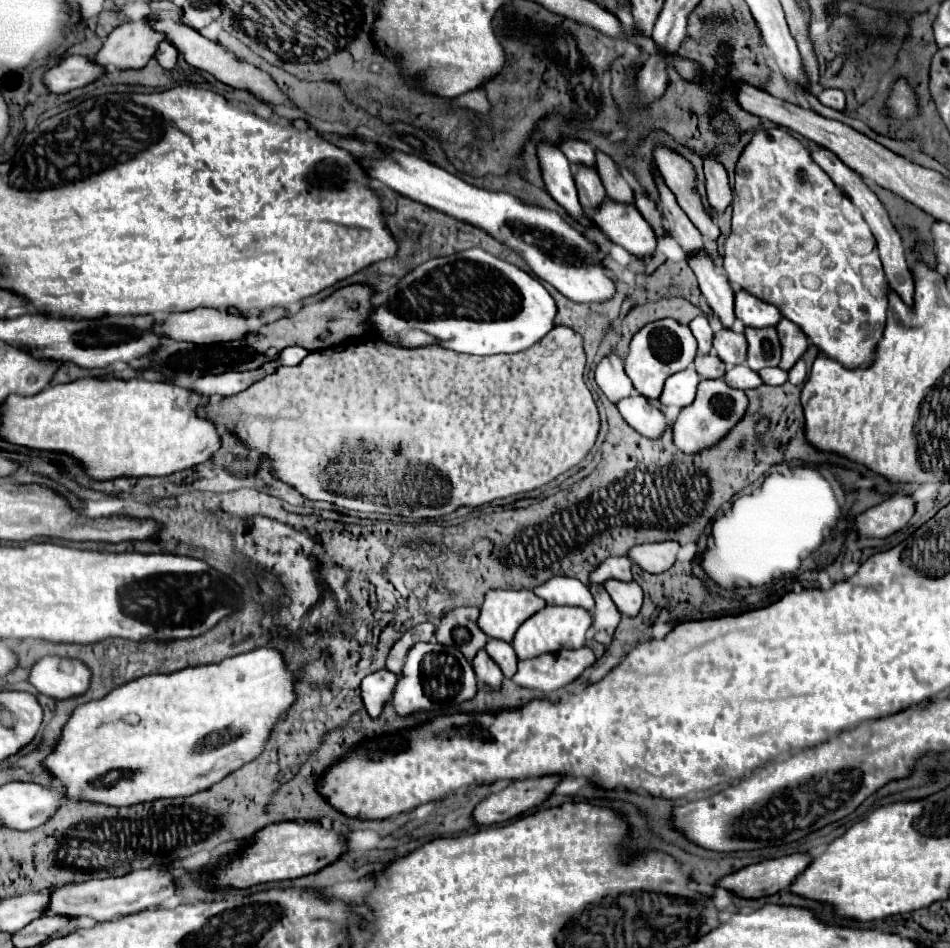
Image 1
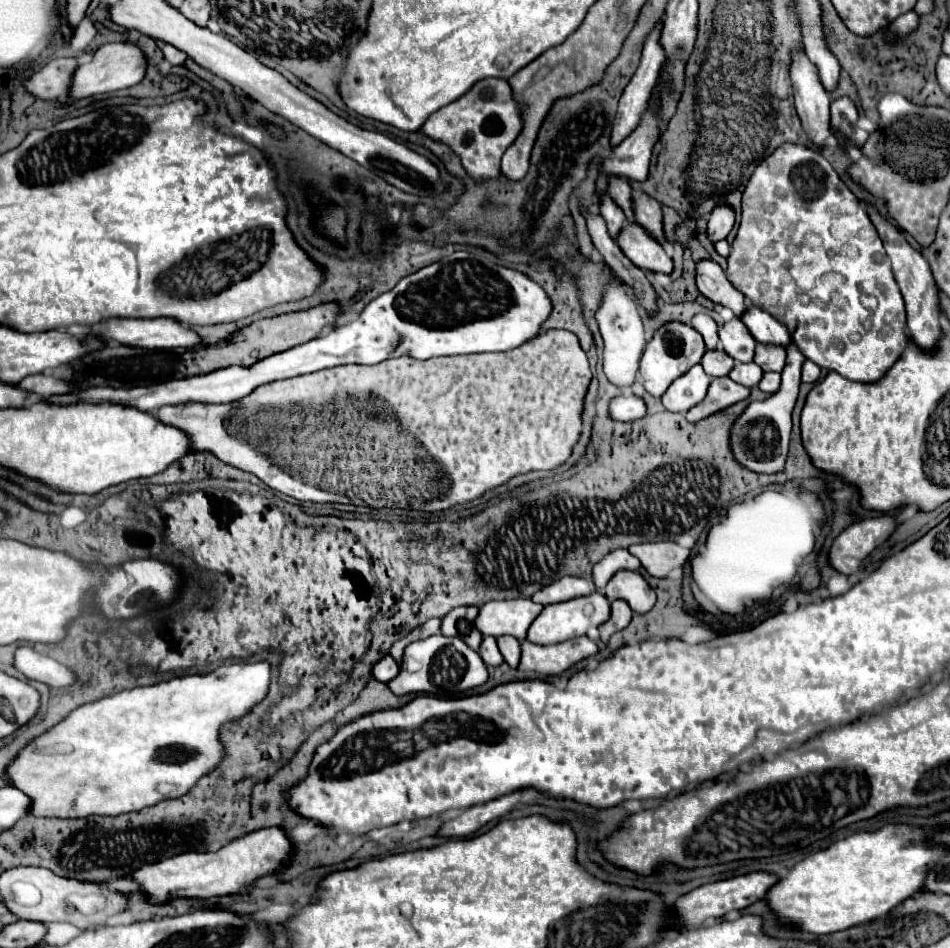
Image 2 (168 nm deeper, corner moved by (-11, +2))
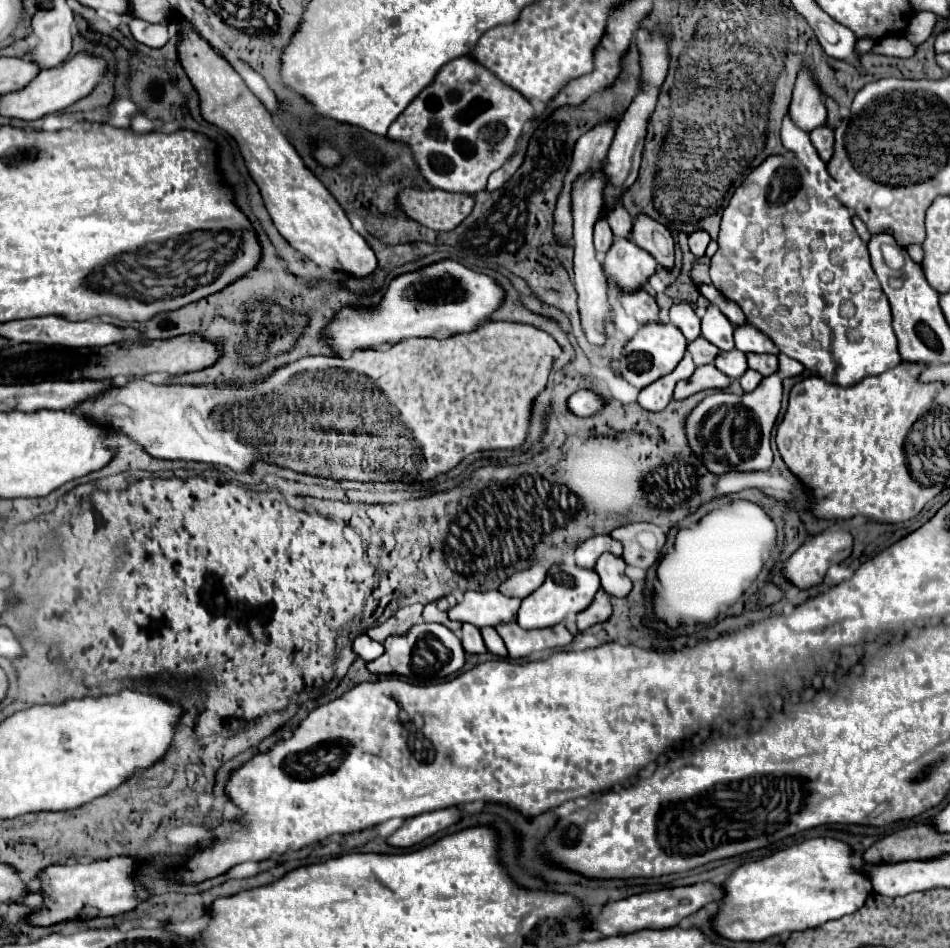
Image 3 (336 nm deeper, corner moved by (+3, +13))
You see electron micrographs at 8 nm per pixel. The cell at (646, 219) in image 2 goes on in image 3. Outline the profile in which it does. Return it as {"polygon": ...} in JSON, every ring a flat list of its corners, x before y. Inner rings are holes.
{"polygon":[[641,213,641,217,635,217,633,221,633,239,635,245,639,245,641,249,649,251,659,265,671,269,673,267,673,237,667,231,665,225,653,221,651,217,645,217,645,213]]}

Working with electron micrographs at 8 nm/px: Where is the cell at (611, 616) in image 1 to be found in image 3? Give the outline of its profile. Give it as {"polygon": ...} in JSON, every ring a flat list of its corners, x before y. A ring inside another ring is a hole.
{"polygon":[[599,589,595,595,595,601,577,615,577,627,579,627,579,631,585,631,595,623,607,621,611,617,611,613,613,613,611,597,603,589]]}

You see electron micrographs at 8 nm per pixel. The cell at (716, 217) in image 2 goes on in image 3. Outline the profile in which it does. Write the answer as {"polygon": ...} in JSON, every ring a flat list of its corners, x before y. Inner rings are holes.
{"polygon":[[697,229,697,231,693,231,693,233,689,235,689,247,691,247,691,251,693,251,697,257,701,257,701,255,705,253,709,241,711,241,711,237,709,237,709,233,703,231,703,229]]}

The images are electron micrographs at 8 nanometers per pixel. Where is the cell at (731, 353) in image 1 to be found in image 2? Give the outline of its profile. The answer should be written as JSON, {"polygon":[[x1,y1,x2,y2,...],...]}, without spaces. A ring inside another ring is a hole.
{"polygon":[[733,318,725,322,719,328,719,340,723,350,737,362,751,362,755,352,755,340,751,340,751,334,747,328,743,328,743,322,739,318]]}

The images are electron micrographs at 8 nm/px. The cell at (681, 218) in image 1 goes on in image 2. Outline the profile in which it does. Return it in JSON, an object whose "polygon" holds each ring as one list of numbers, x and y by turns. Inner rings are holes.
{"polygon":[[703,260,697,264,697,288,707,300,733,310,739,318,747,310,745,296,735,290,729,280,725,280,721,266,713,260]]}

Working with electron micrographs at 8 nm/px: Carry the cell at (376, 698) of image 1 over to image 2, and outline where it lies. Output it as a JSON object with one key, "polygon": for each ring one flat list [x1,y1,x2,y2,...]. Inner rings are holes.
{"polygon":[[387,654,387,656,383,656,375,666,373,666,373,676,379,680,379,682,389,682,389,680,393,680,393,676,397,676,397,672,399,672,399,664]]}

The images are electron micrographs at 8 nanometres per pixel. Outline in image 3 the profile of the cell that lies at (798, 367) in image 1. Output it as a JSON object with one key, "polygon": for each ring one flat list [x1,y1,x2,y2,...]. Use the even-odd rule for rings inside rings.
{"polygon":[[779,353,779,371,781,371,781,377,795,377,795,375,801,375,805,367,799,361,787,357,785,353]]}

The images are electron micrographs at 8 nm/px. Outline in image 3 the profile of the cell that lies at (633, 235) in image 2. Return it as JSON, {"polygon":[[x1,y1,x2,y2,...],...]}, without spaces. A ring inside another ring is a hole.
{"polygon":[[615,239,603,259,603,269,609,275,609,283,623,291,639,289,657,269,657,261,643,249,637,249,633,241]]}

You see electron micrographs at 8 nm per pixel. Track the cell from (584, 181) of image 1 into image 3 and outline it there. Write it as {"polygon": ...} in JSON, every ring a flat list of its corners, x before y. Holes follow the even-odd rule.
{"polygon":[[601,217,597,219,593,237,595,237,595,249,597,249,597,253,599,253,599,255,607,253,607,249,609,249,611,243,613,243,613,233,611,233,611,229,609,229,607,219,605,219,605,221,601,221]]}

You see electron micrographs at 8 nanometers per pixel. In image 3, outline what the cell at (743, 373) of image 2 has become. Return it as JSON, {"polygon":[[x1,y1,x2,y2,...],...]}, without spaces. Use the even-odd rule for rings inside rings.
{"polygon":[[733,349,733,351,721,351,715,359,715,367,719,371,723,371,725,375,729,375,731,379,739,379,749,367,747,367,747,357,745,353,741,353,739,349]]}

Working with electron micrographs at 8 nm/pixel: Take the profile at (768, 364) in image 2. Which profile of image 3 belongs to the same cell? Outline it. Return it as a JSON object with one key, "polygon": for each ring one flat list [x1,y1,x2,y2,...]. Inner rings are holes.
{"polygon":[[747,353,747,361,749,361,749,367,759,371,763,377,777,371,777,355,771,355,771,353]]}

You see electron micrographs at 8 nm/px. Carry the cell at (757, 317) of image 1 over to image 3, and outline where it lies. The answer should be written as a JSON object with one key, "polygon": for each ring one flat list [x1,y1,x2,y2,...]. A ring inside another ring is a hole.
{"polygon":[[737,325,735,327,735,347,739,351,755,351,755,353,779,353,777,345,773,345,773,341,769,341,769,337,765,337,765,333,761,333,755,325]]}

